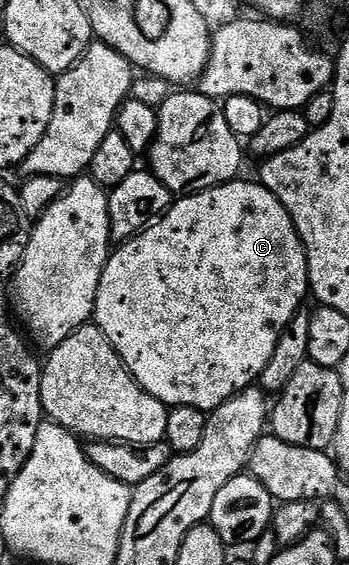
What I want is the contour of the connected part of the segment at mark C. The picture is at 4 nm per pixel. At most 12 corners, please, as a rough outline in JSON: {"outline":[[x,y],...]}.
{"outline":[[262,183],[108,256],[94,324],[168,407],[252,388],[309,297]]}

